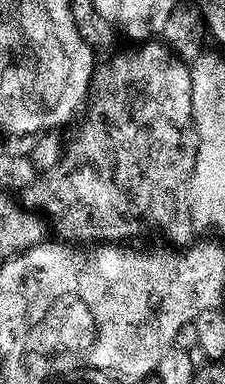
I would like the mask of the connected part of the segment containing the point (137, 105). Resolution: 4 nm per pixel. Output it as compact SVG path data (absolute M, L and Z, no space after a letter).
M145 41L134 51L125 51L122 55L114 57L110 63L105 63L96 68L93 73L93 82L87 96L87 106L76 124L77 132L64 144L63 154L58 163L51 169L46 170L40 176L36 184L37 203L42 207L44 218L51 224L58 240L69 245L121 245L126 241L133 241L136 235L145 235L148 231L162 231L173 243L180 245L190 244L195 234L193 219L189 215L187 202L187 184L193 166L195 165L195 153L197 152L197 134L193 132L193 114L191 113L191 77L188 68L182 63L178 56L169 50L168 46L161 41Z

